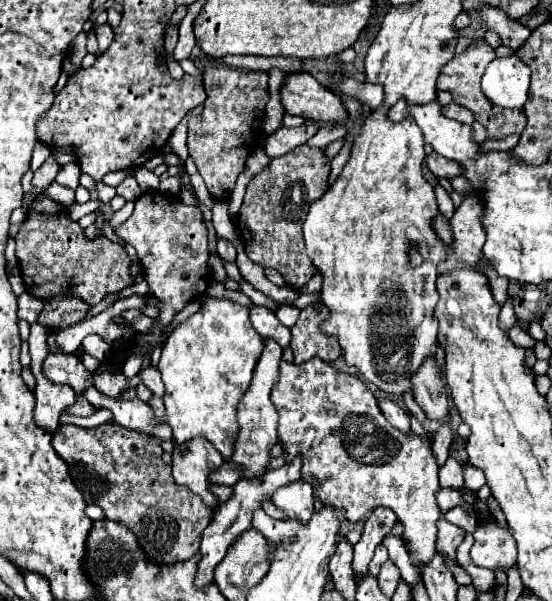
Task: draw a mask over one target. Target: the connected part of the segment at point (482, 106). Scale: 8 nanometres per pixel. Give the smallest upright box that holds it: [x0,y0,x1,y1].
[438,38,526,140]

